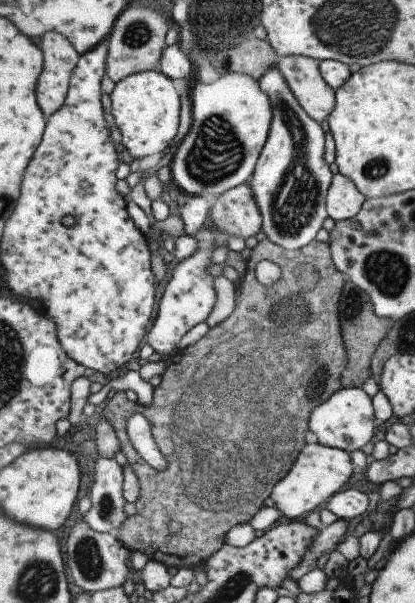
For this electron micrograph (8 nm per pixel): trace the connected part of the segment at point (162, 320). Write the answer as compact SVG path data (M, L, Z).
M214 226L210 230L199 230L193 236L197 237L200 249L192 257L184 259L177 265L164 288L153 328L149 329L147 335L147 343L162 356L161 359L169 361L169 358L177 352L177 344L183 340L183 336L197 324L206 322L217 302L214 278L207 272L207 266L211 264L211 256L213 256L213 244L215 244L213 234L215 233L217 230Z

